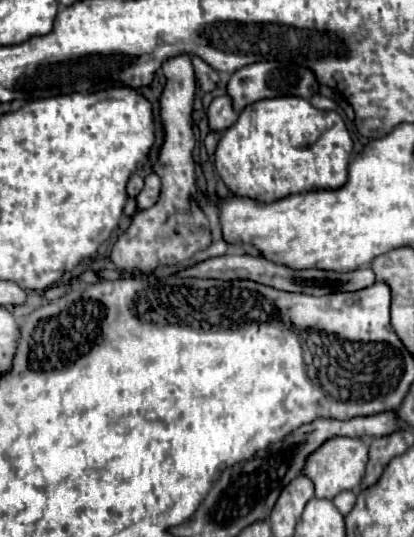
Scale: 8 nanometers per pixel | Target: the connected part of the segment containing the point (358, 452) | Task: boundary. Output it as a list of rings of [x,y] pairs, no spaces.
[[[333,438],[327,440],[313,456],[309,456],[309,464],[305,466],[305,474],[315,484],[315,496],[317,498],[335,498],[343,490],[353,490],[361,484],[365,476],[365,466],[369,460],[369,446],[365,440],[359,438]]]

